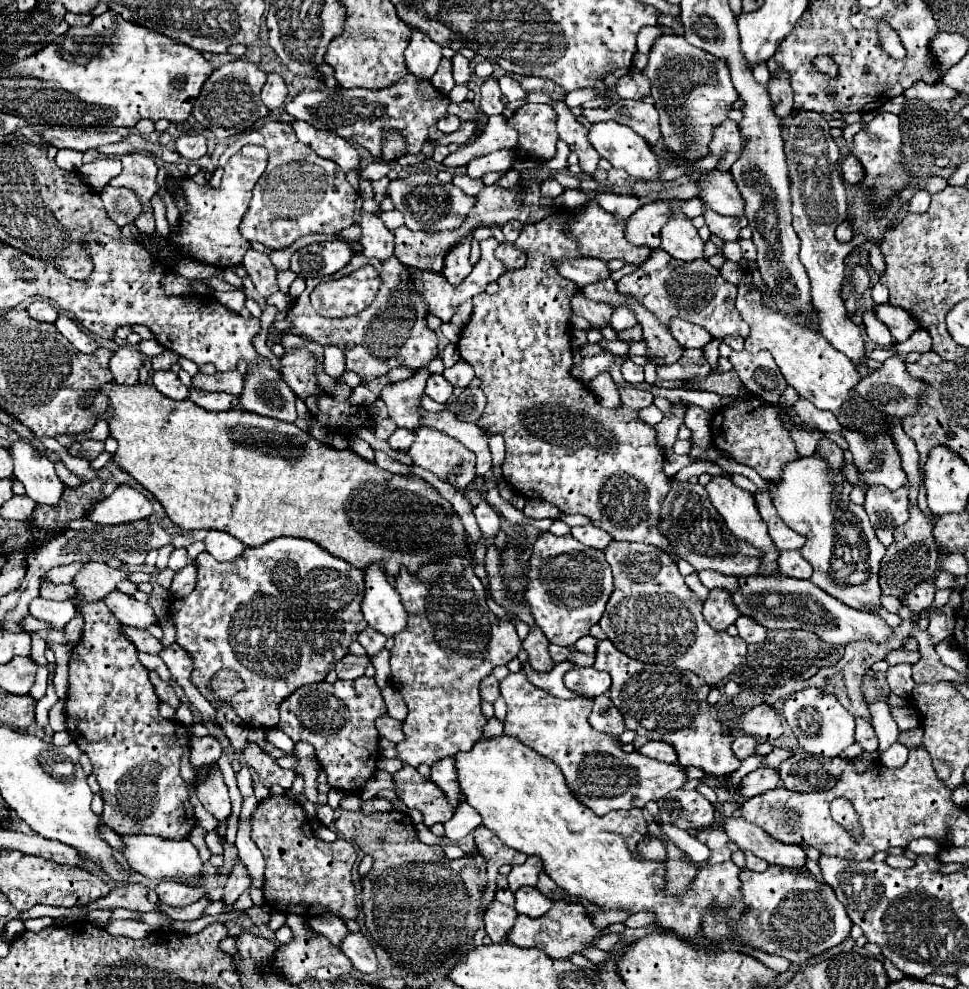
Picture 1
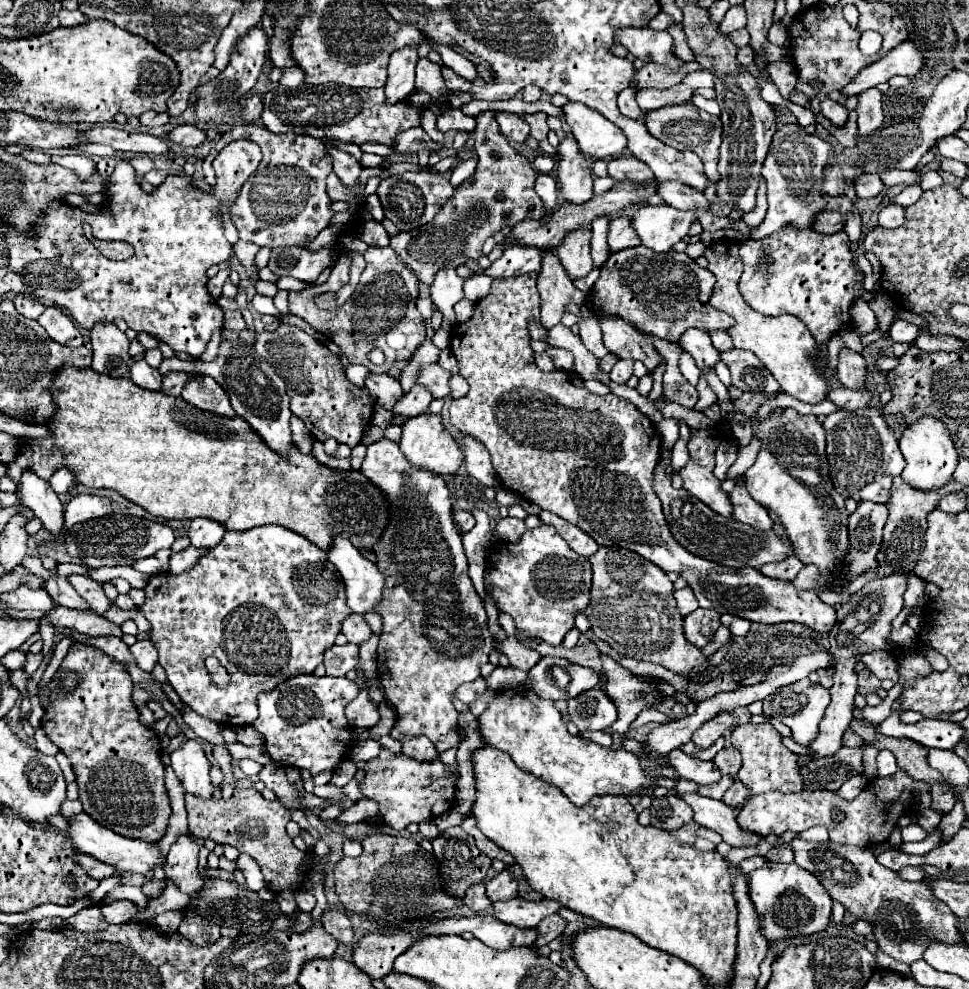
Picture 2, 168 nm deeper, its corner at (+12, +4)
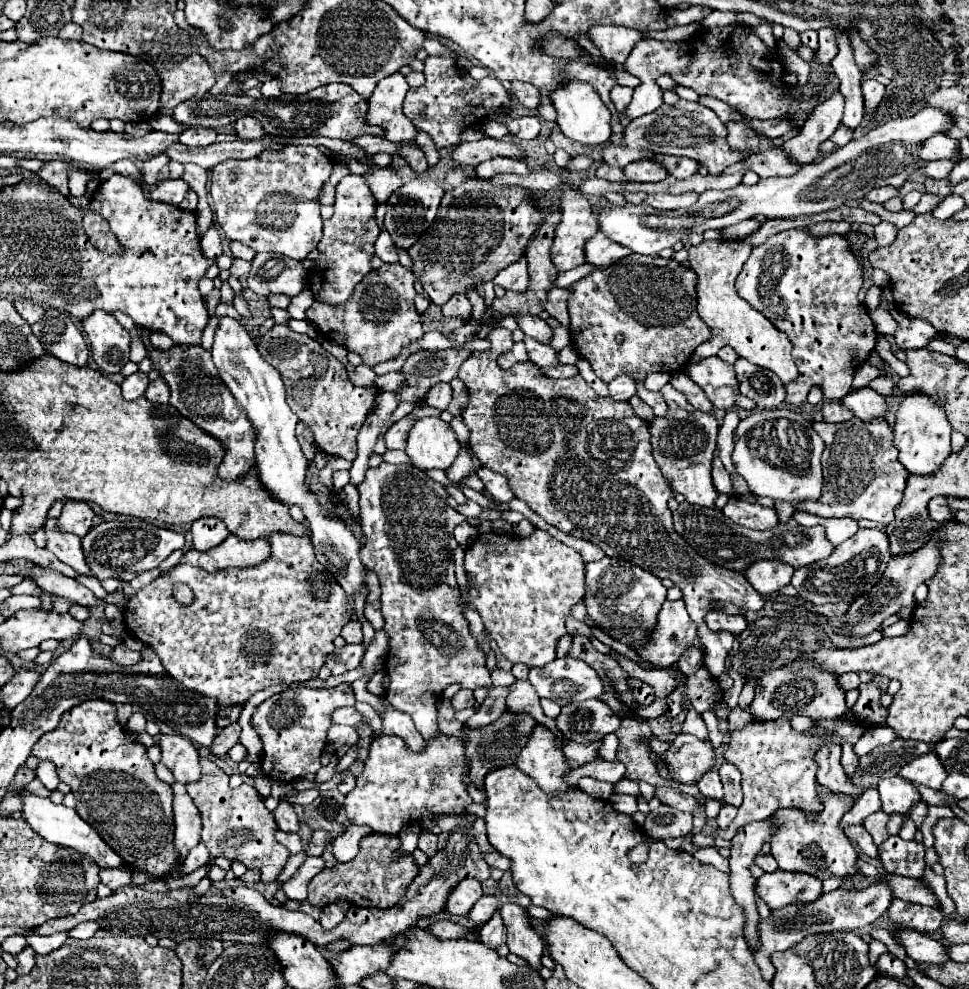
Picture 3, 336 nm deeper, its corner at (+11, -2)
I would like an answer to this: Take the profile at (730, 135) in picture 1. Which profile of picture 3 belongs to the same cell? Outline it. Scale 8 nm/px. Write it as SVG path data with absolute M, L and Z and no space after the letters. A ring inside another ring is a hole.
M680 99L676 105L662 105L654 113L632 119L624 127L624 145L606 145L602 151L604 163L610 167L626 167L630 161L646 159L648 155L676 155L696 159L702 167L708 169L710 175L720 175L726 167L742 161L742 153L730 151L726 143L726 125L718 119L718 115L700 105Z

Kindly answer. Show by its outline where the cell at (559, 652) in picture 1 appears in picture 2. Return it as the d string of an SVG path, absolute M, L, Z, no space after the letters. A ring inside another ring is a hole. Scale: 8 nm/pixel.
M507 637L507 639L501 643L499 651L505 653L505 657L509 659L509 665L511 665L511 667L517 667L517 669L521 669L521 671L529 671L529 669L541 659L541 655L539 655L537 651L533 651L533 649L525 647L525 645L521 645L515 637Z

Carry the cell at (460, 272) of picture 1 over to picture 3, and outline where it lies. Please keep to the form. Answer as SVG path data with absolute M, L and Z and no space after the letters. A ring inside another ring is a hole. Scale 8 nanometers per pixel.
M454 293L448 303L444 303L442 307L442 315L444 317L461 317L466 321L470 321L472 318L472 305L470 301L464 297L464 293Z

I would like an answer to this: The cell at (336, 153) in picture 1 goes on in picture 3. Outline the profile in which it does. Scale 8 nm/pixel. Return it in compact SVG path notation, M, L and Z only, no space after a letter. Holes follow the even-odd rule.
M350 173L336 185L334 217L324 221L324 235L322 235L322 241L318 243L318 251L322 253L318 257L318 265L316 265L318 275L310 275L310 291L314 293L316 301L324 301L330 305L344 303L350 297L350 293L354 291L354 287L362 281L362 277L370 271L370 257L374 255L374 241L380 233L376 219L374 219L374 211L376 211L376 201L368 189L368 183L364 177Z

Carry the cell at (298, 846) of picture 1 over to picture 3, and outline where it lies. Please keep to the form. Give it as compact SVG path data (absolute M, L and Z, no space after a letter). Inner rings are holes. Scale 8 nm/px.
M202 759L202 777L194 785L186 785L188 795L202 817L202 843L208 847L210 857L226 857L238 859L248 869L258 869L262 873L262 883L272 883L282 867L288 861L288 849L276 841L276 819L258 799L258 793L252 785L242 783L240 787L231 789L229 776L218 769L216 763Z

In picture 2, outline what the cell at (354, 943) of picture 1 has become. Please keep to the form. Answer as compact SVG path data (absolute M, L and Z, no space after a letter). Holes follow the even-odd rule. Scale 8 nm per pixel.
M327 909L323 915L321 915L321 923L323 923L323 929L333 935L339 943L345 943L345 945L351 945L353 943L353 931L351 931L351 921L345 913L337 911L337 909Z

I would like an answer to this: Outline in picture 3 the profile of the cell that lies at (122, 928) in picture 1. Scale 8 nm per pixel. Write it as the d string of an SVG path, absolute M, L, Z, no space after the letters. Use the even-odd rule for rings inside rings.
M26 931L24 935L26 935L28 945L30 945L36 953L40 953L40 955L46 955L46 953L62 947L64 941L68 939L68 933L66 933L66 931L64 931L64 933L54 933L54 935L50 935L50 937L42 937L42 935L34 933L34 931Z

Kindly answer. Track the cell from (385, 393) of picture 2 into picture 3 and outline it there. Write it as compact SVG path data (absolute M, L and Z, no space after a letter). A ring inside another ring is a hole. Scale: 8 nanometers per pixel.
M348 363L346 369L348 369L348 379L350 379L354 385L358 385L358 387L374 387L374 385L376 385L376 383L374 383L376 373L374 373L370 367L366 367L366 365L352 367L352 365Z

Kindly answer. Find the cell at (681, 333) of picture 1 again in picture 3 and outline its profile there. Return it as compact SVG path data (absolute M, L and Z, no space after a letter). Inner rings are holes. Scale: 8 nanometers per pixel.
M708 357L688 369L690 379L706 393L716 409L730 409L738 395L734 367L720 357Z

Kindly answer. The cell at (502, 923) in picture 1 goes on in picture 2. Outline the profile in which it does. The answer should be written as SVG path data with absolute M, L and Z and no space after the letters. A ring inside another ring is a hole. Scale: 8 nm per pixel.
M475 883L473 887L469 887L469 891L465 891L465 897L463 897L463 903L471 909L471 911L483 911L491 905L489 897L485 895L485 885L481 883Z

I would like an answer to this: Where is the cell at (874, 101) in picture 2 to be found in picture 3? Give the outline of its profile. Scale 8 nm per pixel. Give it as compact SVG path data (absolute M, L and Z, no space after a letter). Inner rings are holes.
M876 79L864 81L864 83L862 83L862 93L864 93L866 113L874 113L876 107L878 107L878 103L880 103L882 97L884 97L884 85L880 85Z

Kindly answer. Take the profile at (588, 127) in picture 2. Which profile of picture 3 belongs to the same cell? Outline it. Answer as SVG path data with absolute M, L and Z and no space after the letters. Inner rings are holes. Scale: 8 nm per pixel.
M576 81L576 85L566 85L566 89L558 89L558 91L550 93L550 99L558 111L556 123L566 137L584 145L586 149L602 147L610 141L610 135L612 135L610 111L606 111L606 105L598 97L598 93L594 93L594 89L590 89L590 85L582 85L582 81Z

